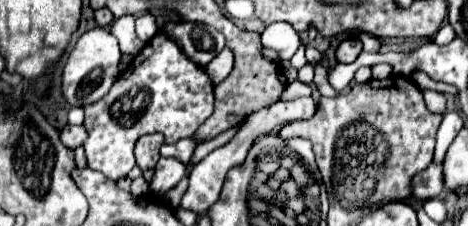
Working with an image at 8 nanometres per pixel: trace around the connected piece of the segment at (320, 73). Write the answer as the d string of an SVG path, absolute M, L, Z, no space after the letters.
M321 64L315 66L315 80L313 80L313 84L315 84L315 88L317 88L317 92L321 96L337 96L337 92L333 90L333 86L327 80L327 68L321 66Z

